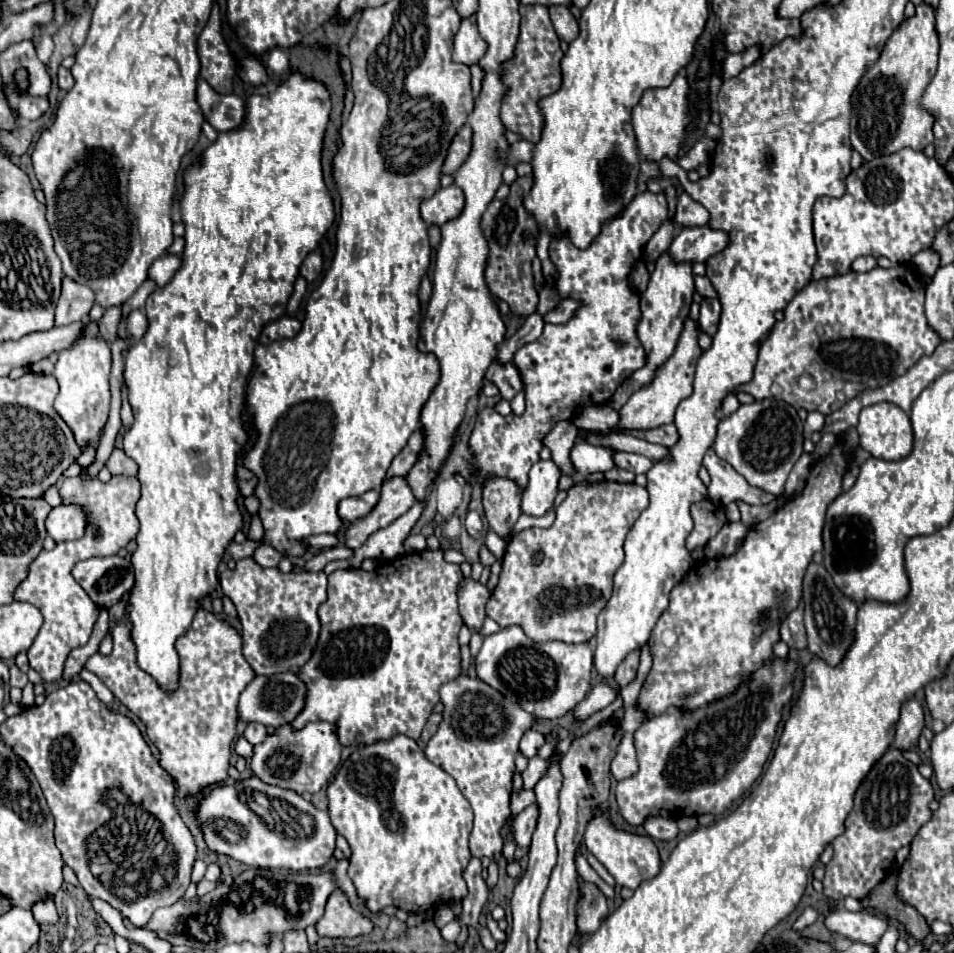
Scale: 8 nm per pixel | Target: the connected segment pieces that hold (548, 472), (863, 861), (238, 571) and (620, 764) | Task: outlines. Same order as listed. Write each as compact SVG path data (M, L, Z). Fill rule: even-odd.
M539 460L529 470L529 482L523 490L521 512L529 516L545 516L555 506L557 482L561 478L559 468L553 460Z
M889 748L877 762L875 766L869 770L869 774L863 778L863 782L859 784L857 792L855 792L855 804L853 810L849 812L849 816L845 818L845 832L841 836L837 836L833 840L833 858L825 868L825 878L823 878L823 894L827 898L833 900L843 900L845 896L851 898L863 898L873 886L877 886L887 870L891 868L893 860L895 860L895 852L903 846L909 846L911 840L915 838L915 834L919 832L919 828L929 822L931 818L931 810L929 810L929 802L933 800L933 788L929 784L929 780L925 780L917 766L913 762L909 762L901 750L897 748Z
M253 558L237 562L235 570L223 570L219 576L223 594L231 598L241 620L243 656L257 676L273 676L279 672L297 672L311 658L321 622L317 608L327 598L325 572L283 573L279 568L263 568Z
M631 734L623 736L617 756L611 762L611 774L615 780L625 780L637 772L637 760L635 760L635 748L633 748L633 738Z

